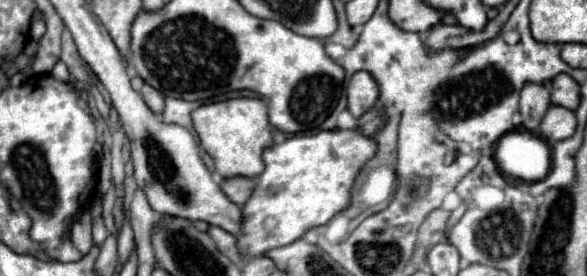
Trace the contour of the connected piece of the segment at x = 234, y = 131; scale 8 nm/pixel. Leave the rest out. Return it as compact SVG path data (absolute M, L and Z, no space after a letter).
M229 99L221 103L201 105L193 111L193 125L199 135L201 147L215 161L215 171L223 179L233 177L259 177L263 173L263 151L273 145L271 125L267 121L267 103L263 99Z

